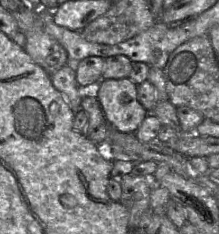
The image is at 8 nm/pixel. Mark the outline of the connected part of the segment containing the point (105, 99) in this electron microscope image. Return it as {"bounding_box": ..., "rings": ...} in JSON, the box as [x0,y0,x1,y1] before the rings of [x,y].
{"bounding_box":[94,78,149,133],"rings":[[[129,78],[102,79],[94,88],[108,124],[123,133],[135,133],[149,112],[138,100],[137,85]]]}

